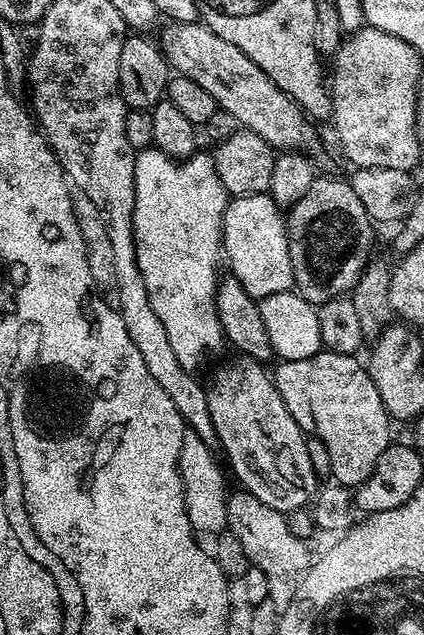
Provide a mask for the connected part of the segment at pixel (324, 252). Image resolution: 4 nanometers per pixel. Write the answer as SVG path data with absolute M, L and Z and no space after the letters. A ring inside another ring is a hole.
M319 175L312 182L312 186L308 186L308 191L305 192L304 198L300 198L300 202L296 202L288 209L288 215L285 217L287 237L290 239L291 250L291 262L292 270L294 271L294 288L299 296L303 296L304 299L315 306L321 306L327 304L329 300L335 300L337 296L346 296L354 291L358 279L361 278L363 270L366 265L372 259L372 253L370 251L374 248L374 229L375 225L372 223L369 214L365 212L365 208L360 198L356 196L356 191L353 190L353 186L349 179L344 178L341 180L338 176L322 176Z

